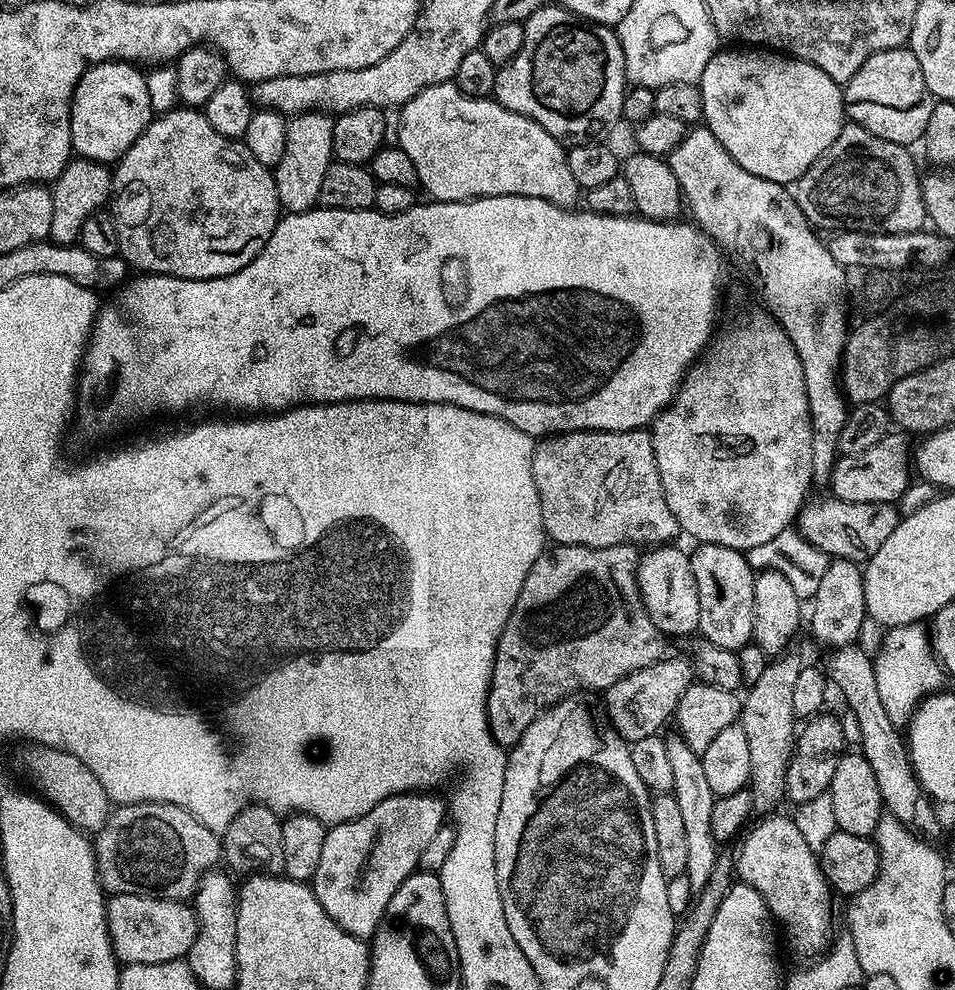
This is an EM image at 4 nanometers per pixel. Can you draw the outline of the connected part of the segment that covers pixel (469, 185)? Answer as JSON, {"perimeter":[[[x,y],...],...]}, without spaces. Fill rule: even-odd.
{"perimeter":[[[455,83],[435,84],[410,98],[400,108],[401,128],[398,130],[398,147],[410,154],[410,162],[418,170],[419,185],[429,192],[436,202],[470,200],[481,196],[529,196],[549,200],[561,206],[575,205],[582,189],[570,174],[565,145],[514,110],[506,110],[494,98],[467,96]]]}

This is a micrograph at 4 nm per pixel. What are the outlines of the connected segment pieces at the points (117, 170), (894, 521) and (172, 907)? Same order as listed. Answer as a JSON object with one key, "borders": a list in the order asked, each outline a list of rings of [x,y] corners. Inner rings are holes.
{"borders":[[[[177,106],[172,111],[153,118],[146,126],[143,134],[134,142],[134,146],[130,146],[130,150],[126,150],[126,154],[121,160],[115,161],[112,174],[110,215],[118,230],[118,246],[120,247],[118,255],[137,273],[177,276],[191,280],[209,280],[210,278],[229,276],[245,268],[266,246],[270,234],[274,234],[276,223],[280,221],[282,215],[282,209],[273,169],[262,166],[262,162],[258,162],[258,158],[254,158],[254,154],[250,154],[250,150],[245,146],[243,139],[223,136],[221,132],[214,130],[214,126],[210,126],[210,122],[205,118],[203,111],[187,106]]],[[[835,498],[828,500],[809,499],[800,509],[794,524],[806,542],[824,551],[828,557],[848,559],[857,562],[867,561],[882,547],[882,542],[894,534],[900,525],[901,515],[895,503],[846,502]]],[[[111,895],[107,901],[107,922],[112,948],[123,965],[154,965],[183,959],[196,938],[196,914],[187,901],[146,895]]]]}

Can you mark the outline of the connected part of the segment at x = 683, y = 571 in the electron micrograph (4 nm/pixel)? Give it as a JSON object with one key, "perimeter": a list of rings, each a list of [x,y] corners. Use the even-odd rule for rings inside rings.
{"perimeter":[[[656,546],[645,551],[636,568],[636,581],[640,587],[640,597],[660,633],[665,637],[691,637],[700,627],[698,586],[694,582],[694,570],[689,553],[672,547],[676,546]]]}

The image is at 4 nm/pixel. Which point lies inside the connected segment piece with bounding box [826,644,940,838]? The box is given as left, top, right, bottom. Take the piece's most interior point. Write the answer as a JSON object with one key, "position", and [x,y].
{"position":[882,744]}

